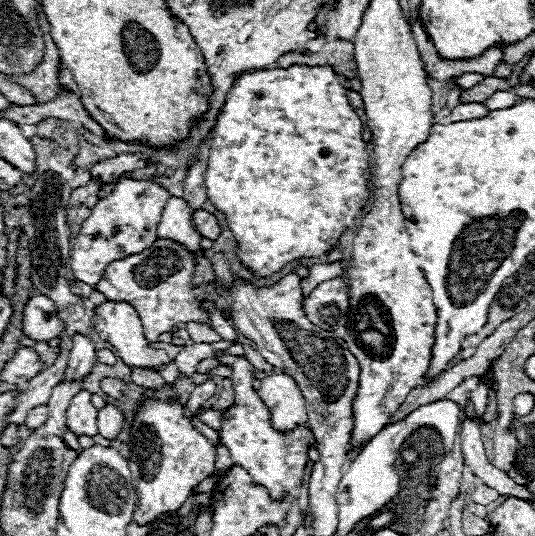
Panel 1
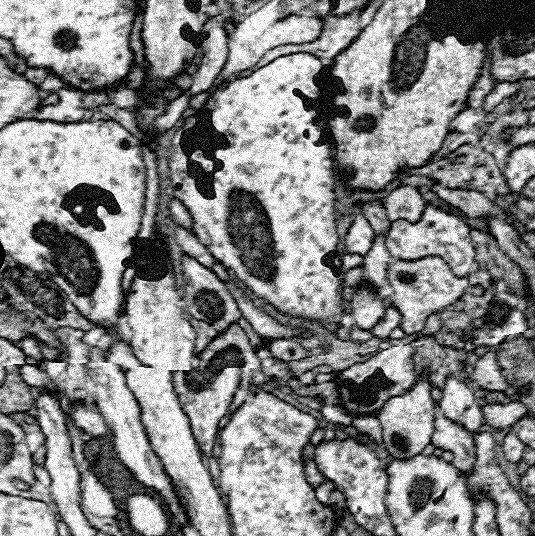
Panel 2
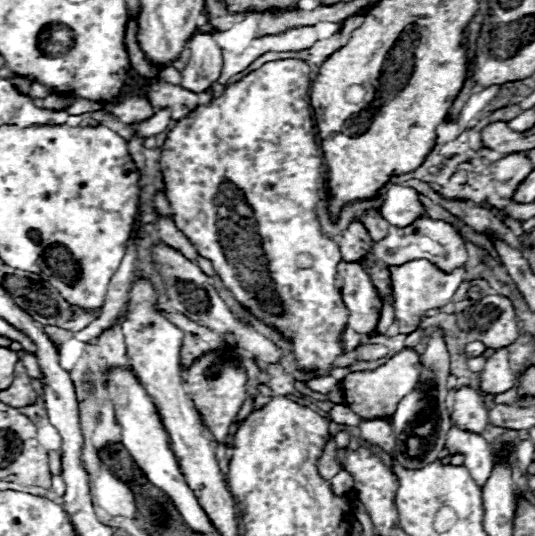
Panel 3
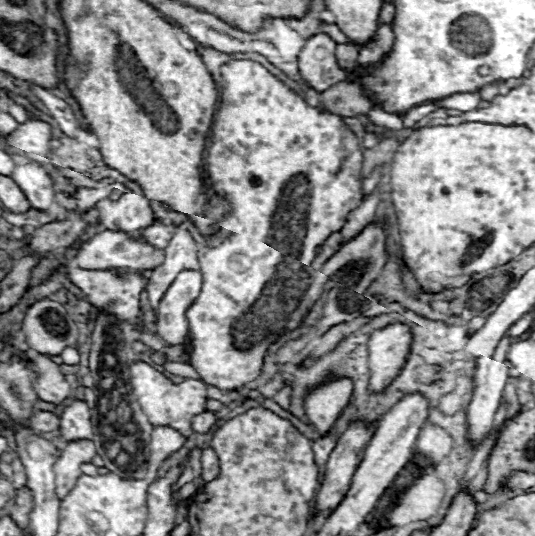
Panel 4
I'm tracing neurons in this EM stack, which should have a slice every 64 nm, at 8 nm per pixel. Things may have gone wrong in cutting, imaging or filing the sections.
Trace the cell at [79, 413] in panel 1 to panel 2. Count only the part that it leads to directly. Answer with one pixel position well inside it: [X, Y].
[447, 436]

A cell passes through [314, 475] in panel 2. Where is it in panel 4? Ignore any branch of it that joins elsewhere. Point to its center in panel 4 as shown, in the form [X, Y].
[210, 470]

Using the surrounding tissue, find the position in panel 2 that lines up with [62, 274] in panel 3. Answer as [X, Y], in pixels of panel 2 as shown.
[73, 272]

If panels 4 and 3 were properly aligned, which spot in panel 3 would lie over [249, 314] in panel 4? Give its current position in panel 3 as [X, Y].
[294, 310]

